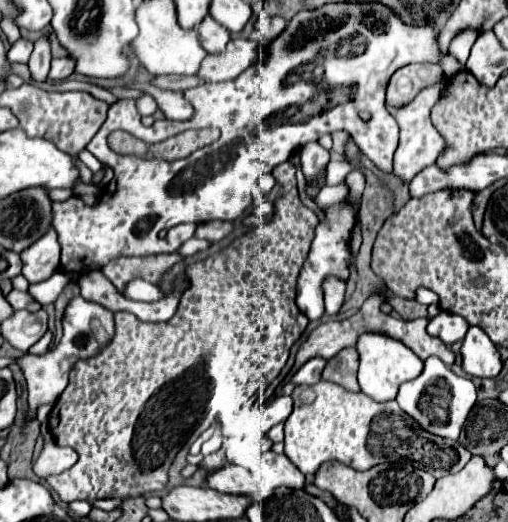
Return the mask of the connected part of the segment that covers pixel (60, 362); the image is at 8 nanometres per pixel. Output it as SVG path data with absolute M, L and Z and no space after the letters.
M77 296L64 310L62 328L64 328L64 334L52 350L48 350L42 356L24 356L24 358L20 358L20 366L22 366L22 372L24 372L26 384L28 384L26 422L30 422L36 416L38 406L56 402L56 398L64 392L64 388L68 384L68 372L72 370L72 366L78 360L96 356L98 350L102 350L110 342L110 338L114 334L114 316L112 316L110 310L102 308L100 304L94 304L92 301L84 300L82 296Z

